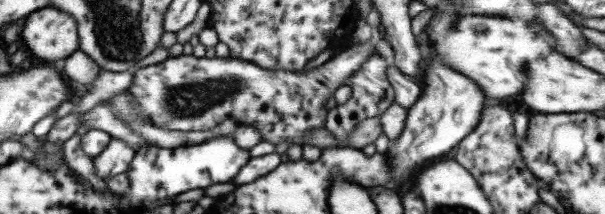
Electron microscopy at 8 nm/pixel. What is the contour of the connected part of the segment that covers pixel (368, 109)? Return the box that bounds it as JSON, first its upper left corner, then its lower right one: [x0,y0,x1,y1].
[325,52,395,148]

